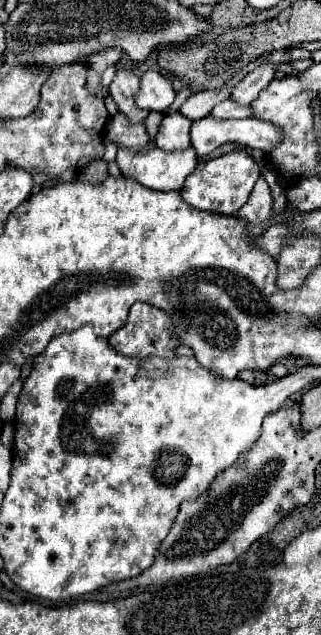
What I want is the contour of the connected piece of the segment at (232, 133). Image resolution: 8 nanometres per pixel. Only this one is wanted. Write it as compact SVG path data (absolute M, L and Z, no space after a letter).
M211 116L195 120L191 126L191 146L198 158L211 154L225 142L237 142L241 146L259 148L269 152L281 142L281 128L257 118L245 120L215 120Z

